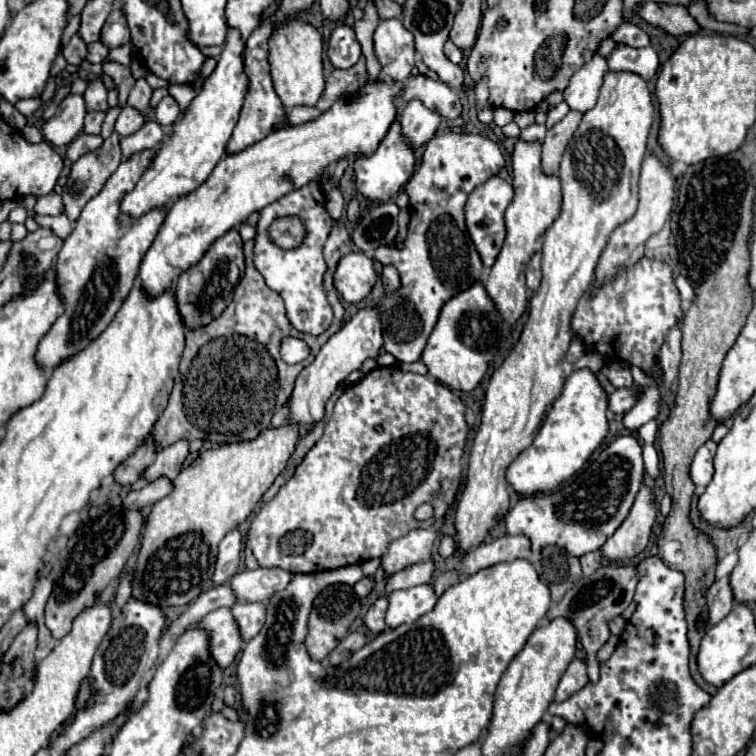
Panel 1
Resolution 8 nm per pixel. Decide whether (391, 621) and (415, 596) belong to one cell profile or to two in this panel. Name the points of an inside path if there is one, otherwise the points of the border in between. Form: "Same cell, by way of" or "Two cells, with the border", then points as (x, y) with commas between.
Same cell, by way of (402, 610)

